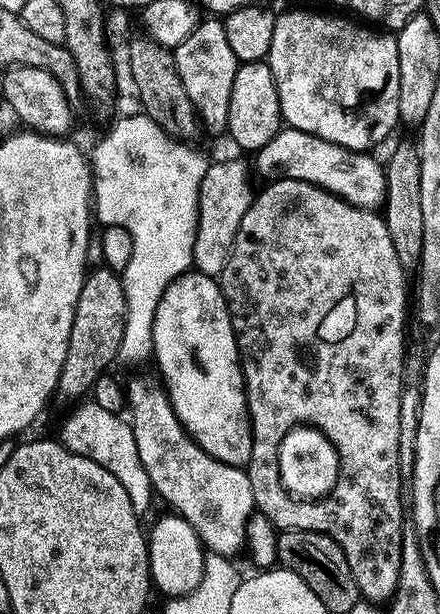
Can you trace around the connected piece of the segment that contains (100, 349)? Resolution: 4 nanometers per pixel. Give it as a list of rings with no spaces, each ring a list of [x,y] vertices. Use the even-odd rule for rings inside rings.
[[[93,268],[84,278],[84,286],[78,295],[74,311],[74,323],[70,327],[70,343],[62,371],[58,375],[56,393],[68,401],[79,402],[91,394],[94,383],[105,372],[104,369],[120,355],[120,344],[124,334],[126,295],[121,274],[110,268]]]

